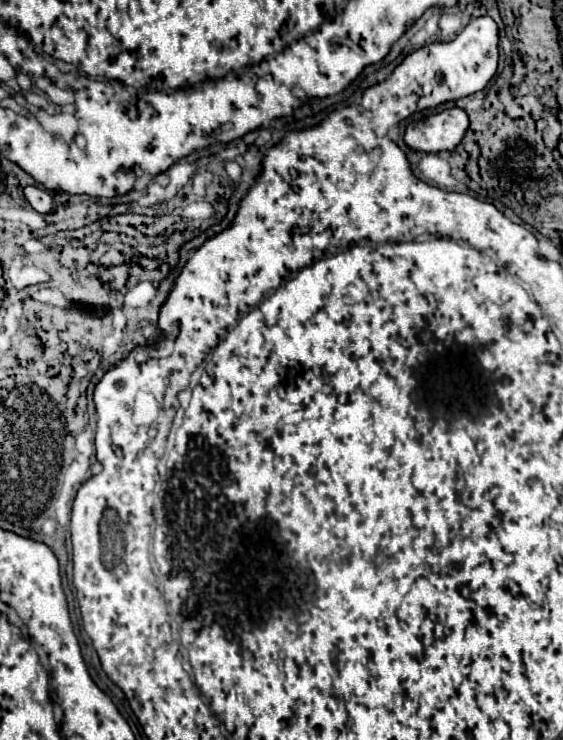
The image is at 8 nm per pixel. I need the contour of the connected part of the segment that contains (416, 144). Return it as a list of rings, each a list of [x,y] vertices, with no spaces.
[[[453,107],[417,123],[411,123],[405,131],[405,143],[423,153],[453,151],[469,127],[469,117],[463,109]]]

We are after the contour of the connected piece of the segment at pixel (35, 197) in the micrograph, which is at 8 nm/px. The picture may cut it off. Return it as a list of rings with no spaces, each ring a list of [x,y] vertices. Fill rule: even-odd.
[[[25,187],[25,197],[29,199],[31,207],[39,213],[51,213],[53,211],[53,199],[47,191],[41,191],[37,187]]]

